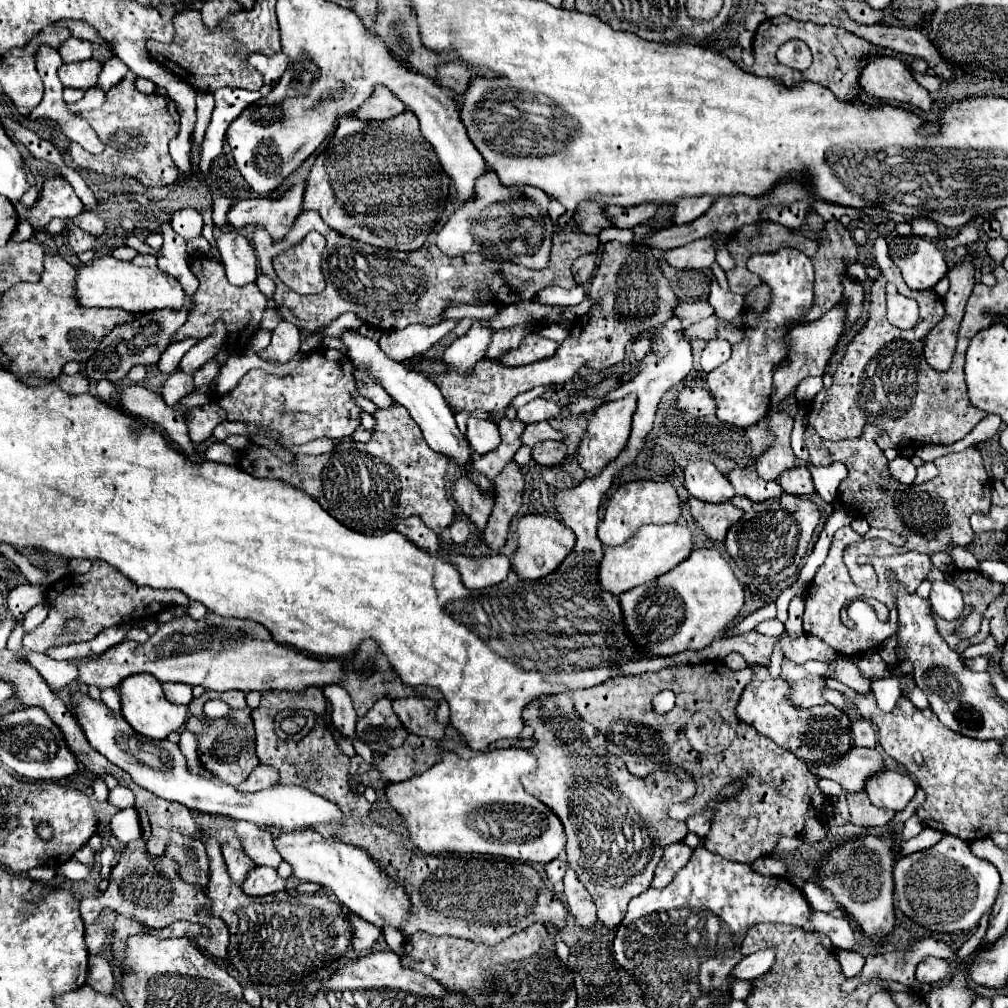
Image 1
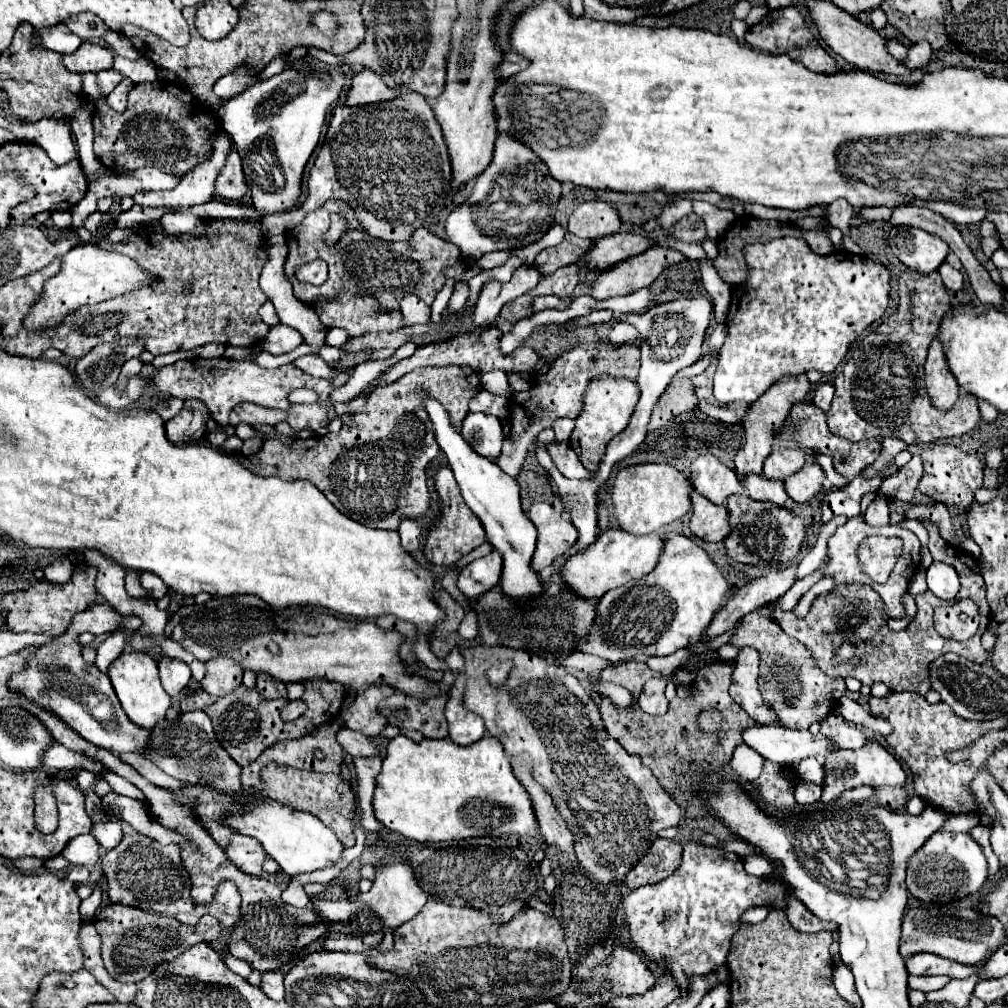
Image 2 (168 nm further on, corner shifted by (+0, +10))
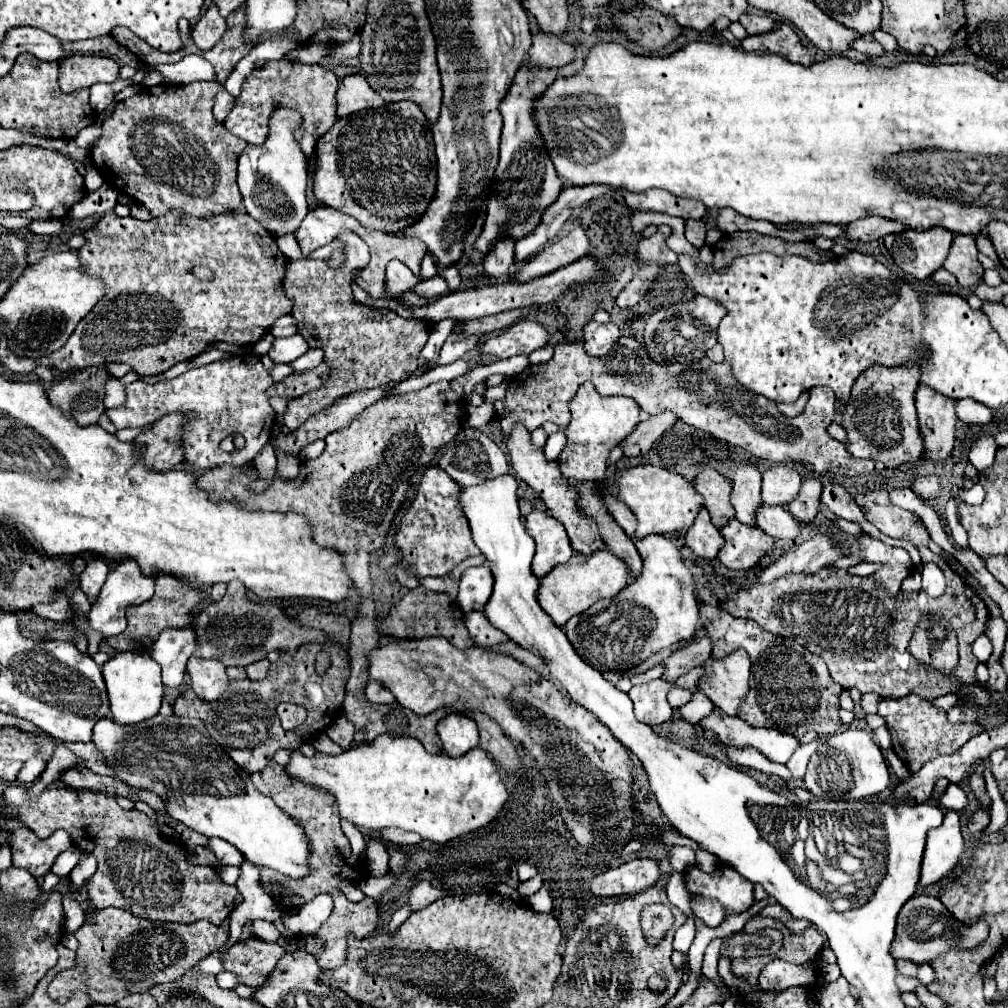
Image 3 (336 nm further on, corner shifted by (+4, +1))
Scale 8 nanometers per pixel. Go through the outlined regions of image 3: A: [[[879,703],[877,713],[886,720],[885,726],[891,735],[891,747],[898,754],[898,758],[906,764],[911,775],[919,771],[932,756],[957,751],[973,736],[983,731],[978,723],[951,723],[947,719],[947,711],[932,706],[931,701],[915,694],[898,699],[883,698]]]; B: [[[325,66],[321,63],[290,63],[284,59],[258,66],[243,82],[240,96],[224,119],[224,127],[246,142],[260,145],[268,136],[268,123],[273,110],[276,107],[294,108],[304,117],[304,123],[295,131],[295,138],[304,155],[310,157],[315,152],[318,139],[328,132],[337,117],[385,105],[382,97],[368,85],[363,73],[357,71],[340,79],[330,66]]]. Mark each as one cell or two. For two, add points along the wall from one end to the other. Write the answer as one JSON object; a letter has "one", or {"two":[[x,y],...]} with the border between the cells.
{"A":"one","B":{"two":[[340,79],[335,92],[337,116]]}}

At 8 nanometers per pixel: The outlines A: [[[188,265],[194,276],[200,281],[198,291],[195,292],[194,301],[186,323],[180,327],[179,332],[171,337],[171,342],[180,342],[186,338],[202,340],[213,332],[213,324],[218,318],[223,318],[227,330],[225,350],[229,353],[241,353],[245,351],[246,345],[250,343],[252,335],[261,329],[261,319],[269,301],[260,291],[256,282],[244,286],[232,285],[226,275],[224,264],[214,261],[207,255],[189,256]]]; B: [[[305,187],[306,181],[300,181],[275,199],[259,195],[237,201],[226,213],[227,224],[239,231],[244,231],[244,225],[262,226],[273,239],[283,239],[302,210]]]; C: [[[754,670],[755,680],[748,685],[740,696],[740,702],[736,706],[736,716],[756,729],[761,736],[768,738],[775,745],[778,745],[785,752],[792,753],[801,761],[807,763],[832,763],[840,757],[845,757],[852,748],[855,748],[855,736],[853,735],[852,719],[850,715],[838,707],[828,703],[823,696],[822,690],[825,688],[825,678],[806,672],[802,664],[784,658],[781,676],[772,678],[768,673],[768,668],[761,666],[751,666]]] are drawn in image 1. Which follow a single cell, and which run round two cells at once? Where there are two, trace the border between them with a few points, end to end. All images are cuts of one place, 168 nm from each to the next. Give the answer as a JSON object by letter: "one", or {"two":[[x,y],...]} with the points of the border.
{"A":"one","B":"one","C":{"two":[[780,677],[787,682],[790,689],[790,699],[795,704],[806,707],[827,702]]}}

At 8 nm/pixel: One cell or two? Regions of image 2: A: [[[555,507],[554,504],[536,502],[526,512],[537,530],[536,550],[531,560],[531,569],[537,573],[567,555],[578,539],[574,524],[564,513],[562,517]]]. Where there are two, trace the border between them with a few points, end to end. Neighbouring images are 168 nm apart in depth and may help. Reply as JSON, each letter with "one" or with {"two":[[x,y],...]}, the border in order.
{"A":"one"}

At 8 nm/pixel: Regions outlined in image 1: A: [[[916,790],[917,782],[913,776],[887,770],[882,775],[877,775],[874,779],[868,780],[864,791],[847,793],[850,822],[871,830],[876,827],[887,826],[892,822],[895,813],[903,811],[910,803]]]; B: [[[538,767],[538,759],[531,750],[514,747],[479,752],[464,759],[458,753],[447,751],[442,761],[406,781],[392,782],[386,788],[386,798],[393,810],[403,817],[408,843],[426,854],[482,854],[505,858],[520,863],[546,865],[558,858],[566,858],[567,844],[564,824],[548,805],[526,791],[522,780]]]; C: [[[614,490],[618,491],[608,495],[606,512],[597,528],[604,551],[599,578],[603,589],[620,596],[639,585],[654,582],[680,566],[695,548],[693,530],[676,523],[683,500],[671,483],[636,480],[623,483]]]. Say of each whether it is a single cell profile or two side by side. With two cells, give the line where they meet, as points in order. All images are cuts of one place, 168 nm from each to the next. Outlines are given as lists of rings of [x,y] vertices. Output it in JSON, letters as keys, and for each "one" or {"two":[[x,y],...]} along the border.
{"A":{"two":[[865,791],[873,804],[895,812]]},"B":"one","C":{"two":[[675,523],[643,524],[621,544],[603,546]]}}

